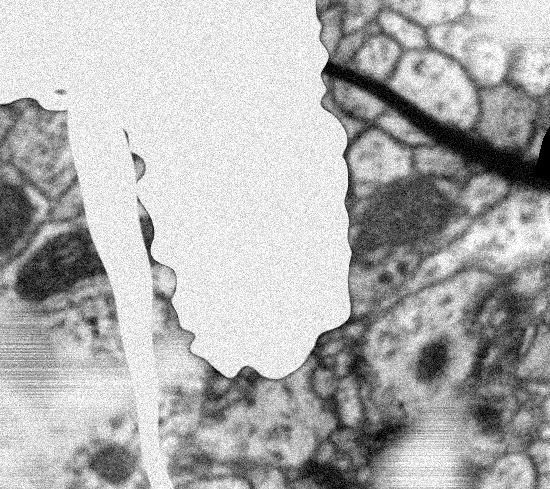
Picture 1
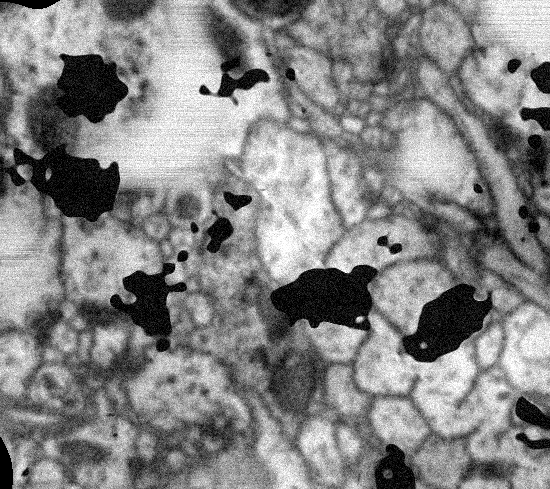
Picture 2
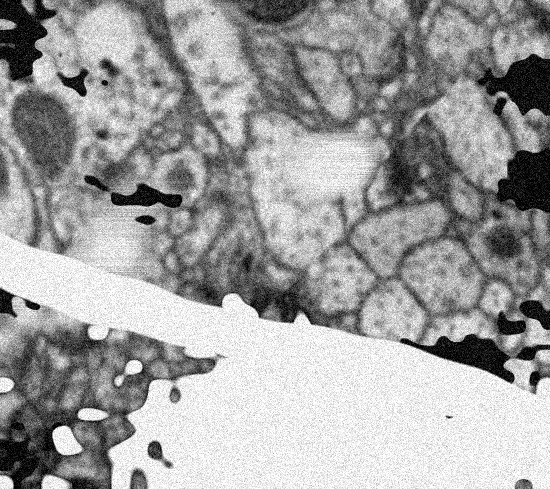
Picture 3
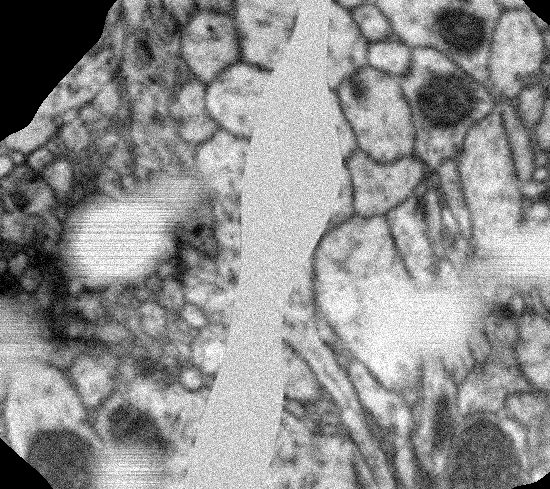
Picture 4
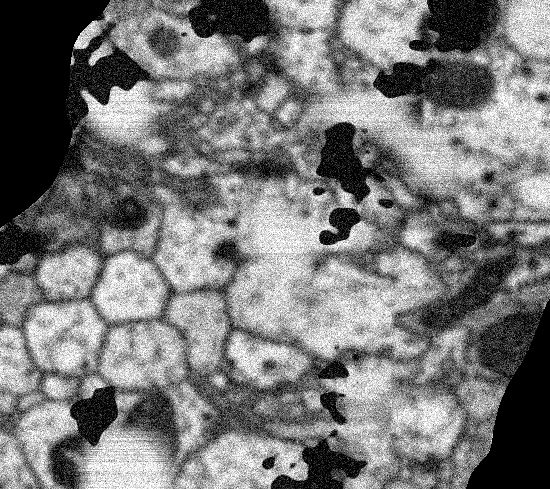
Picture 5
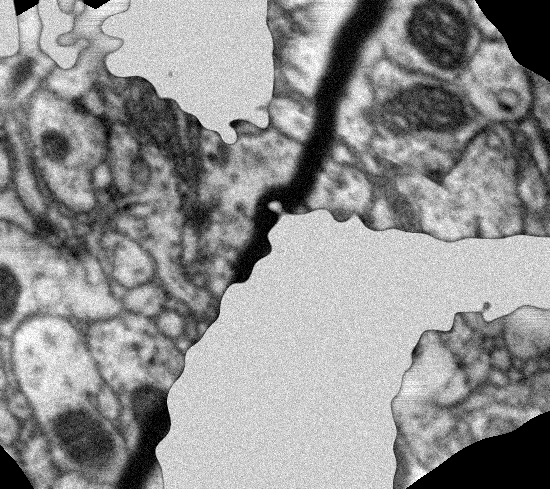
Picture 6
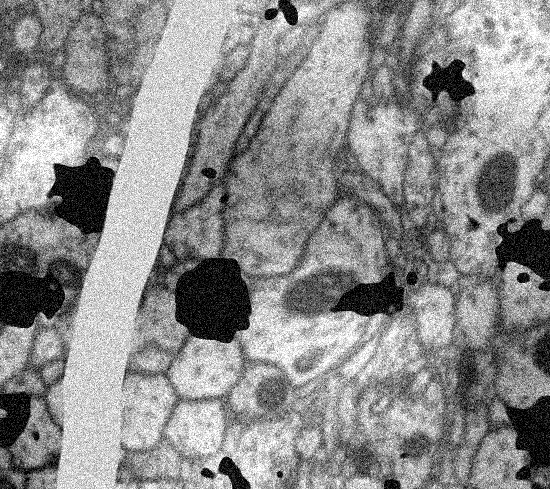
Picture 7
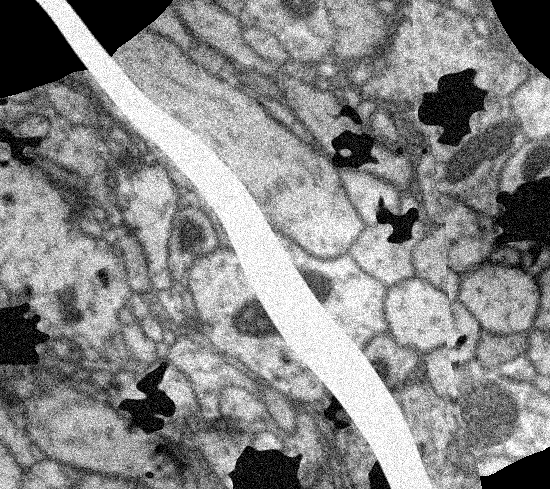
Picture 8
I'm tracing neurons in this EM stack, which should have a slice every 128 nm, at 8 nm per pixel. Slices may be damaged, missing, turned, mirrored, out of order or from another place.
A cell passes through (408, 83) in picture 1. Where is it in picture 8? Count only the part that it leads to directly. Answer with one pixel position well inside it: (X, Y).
(507, 300)

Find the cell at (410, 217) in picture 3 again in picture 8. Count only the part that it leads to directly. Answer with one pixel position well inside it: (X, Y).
(384, 251)

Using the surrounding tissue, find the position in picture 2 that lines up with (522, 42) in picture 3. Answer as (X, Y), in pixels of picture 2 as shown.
(493, 72)

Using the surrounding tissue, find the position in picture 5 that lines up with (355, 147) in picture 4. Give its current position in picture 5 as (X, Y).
(161, 316)

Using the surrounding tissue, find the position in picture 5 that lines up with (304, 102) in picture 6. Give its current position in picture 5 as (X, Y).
(106, 255)

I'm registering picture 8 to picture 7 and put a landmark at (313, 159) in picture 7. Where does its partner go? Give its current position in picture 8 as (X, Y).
(242, 173)

